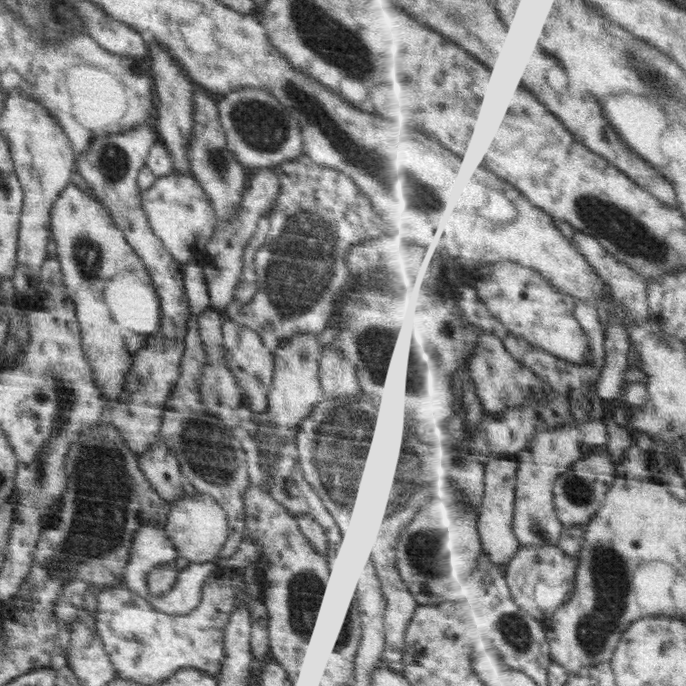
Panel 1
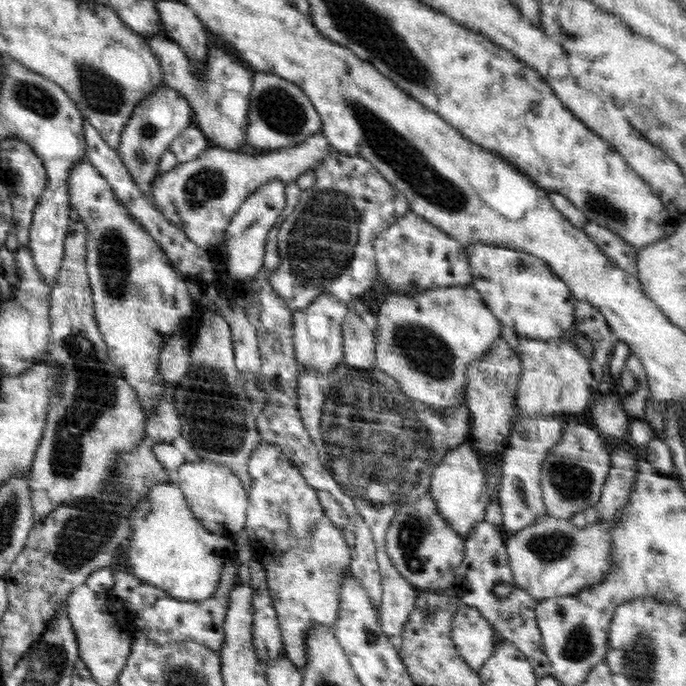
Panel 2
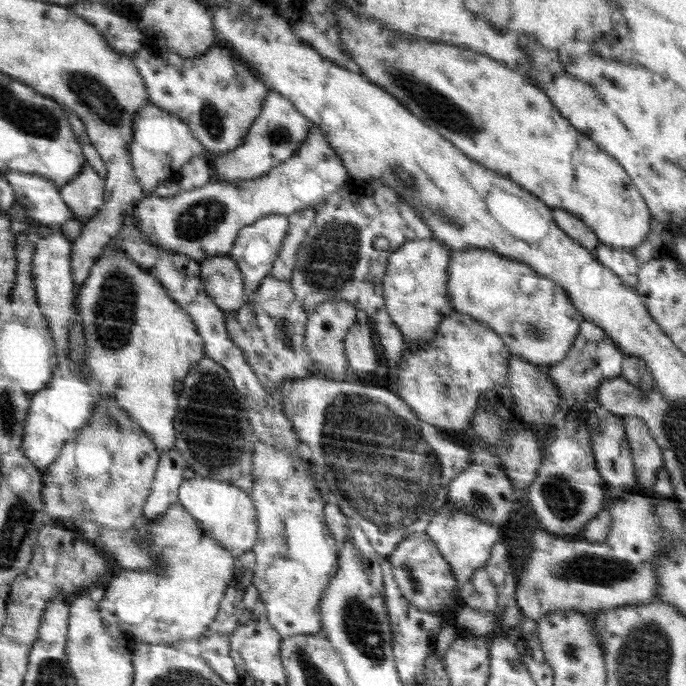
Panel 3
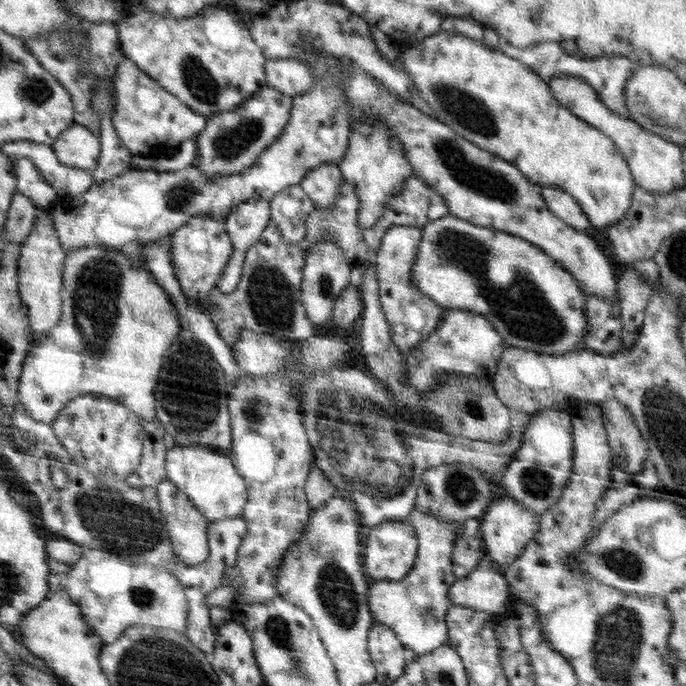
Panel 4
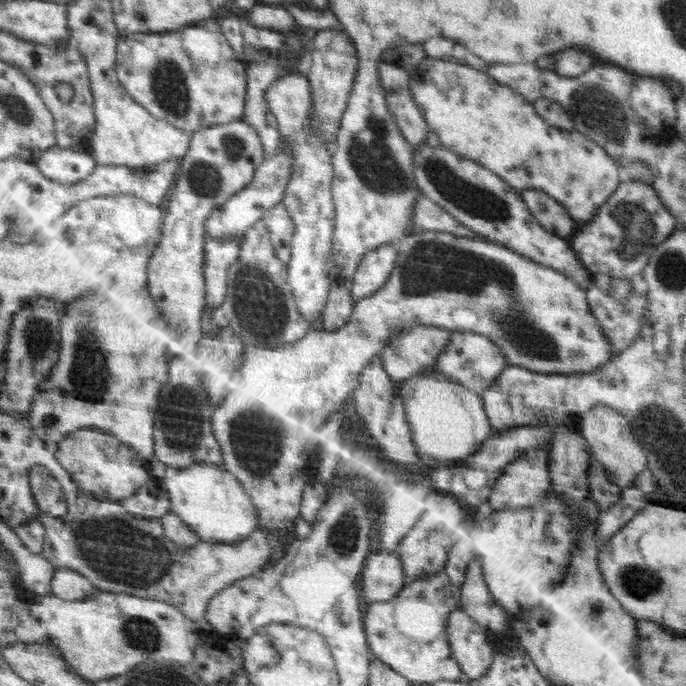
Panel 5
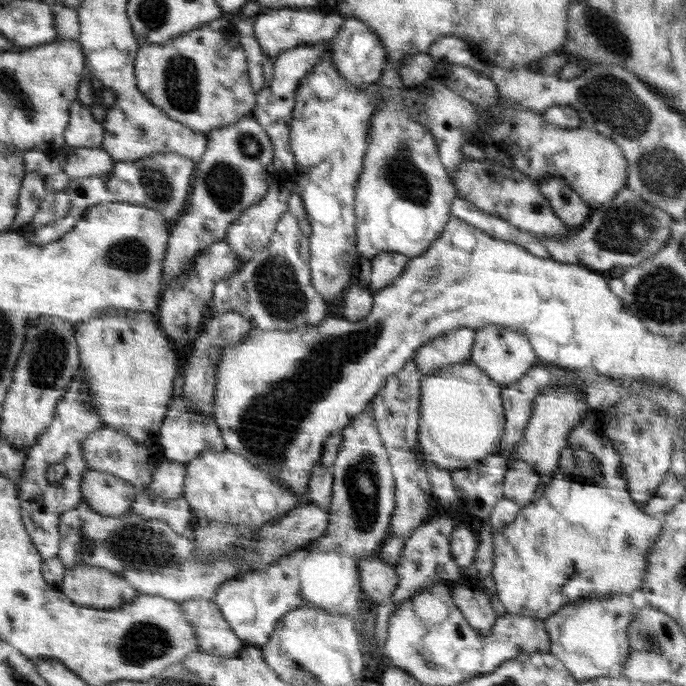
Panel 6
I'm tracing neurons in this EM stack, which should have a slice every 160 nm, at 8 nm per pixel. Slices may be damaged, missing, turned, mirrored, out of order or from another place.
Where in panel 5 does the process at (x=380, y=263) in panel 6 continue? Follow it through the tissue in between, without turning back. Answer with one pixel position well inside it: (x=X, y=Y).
(x=374, y=268)

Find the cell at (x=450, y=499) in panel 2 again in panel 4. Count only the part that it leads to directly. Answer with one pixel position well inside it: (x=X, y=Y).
(x=415, y=609)

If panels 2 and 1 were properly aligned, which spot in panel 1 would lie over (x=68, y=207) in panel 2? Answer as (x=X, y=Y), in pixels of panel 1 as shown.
(x=47, y=230)

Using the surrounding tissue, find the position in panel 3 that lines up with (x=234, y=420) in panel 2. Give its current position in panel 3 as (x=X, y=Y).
(x=240, y=444)

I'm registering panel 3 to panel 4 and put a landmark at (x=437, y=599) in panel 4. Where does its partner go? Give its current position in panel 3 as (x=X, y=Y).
(x=457, y=616)

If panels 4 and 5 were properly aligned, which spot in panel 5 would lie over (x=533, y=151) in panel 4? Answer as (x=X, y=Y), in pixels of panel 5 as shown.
(x=519, y=166)

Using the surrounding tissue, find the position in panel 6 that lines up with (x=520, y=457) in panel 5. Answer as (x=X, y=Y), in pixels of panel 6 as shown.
(x=543, y=456)

